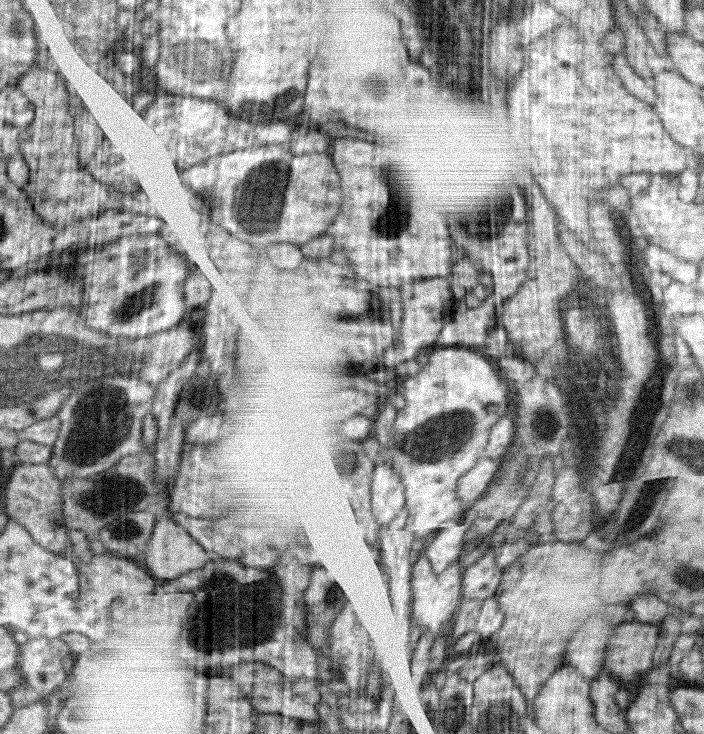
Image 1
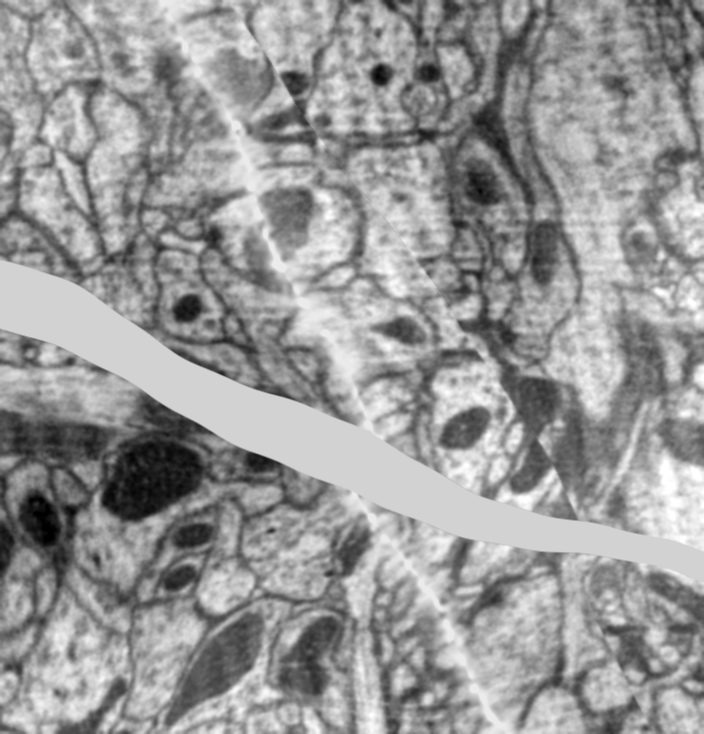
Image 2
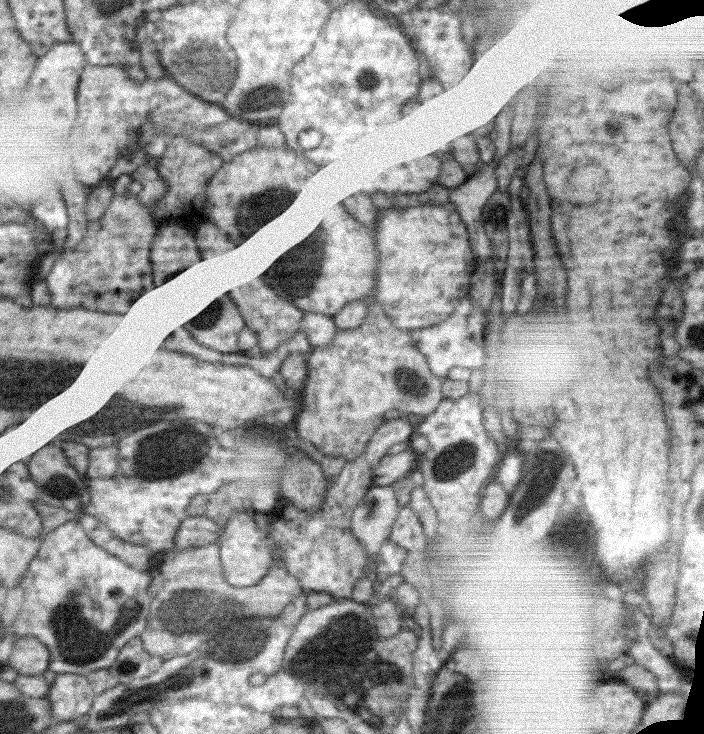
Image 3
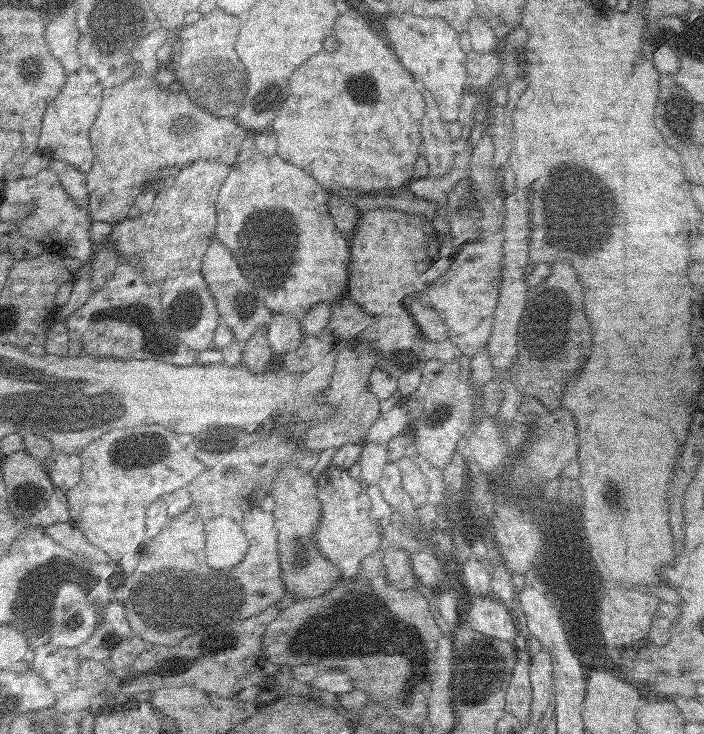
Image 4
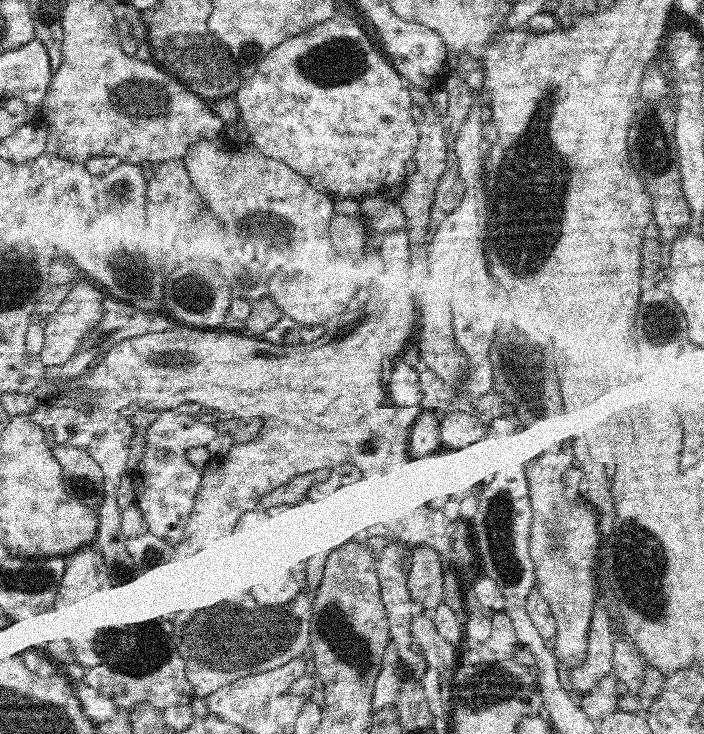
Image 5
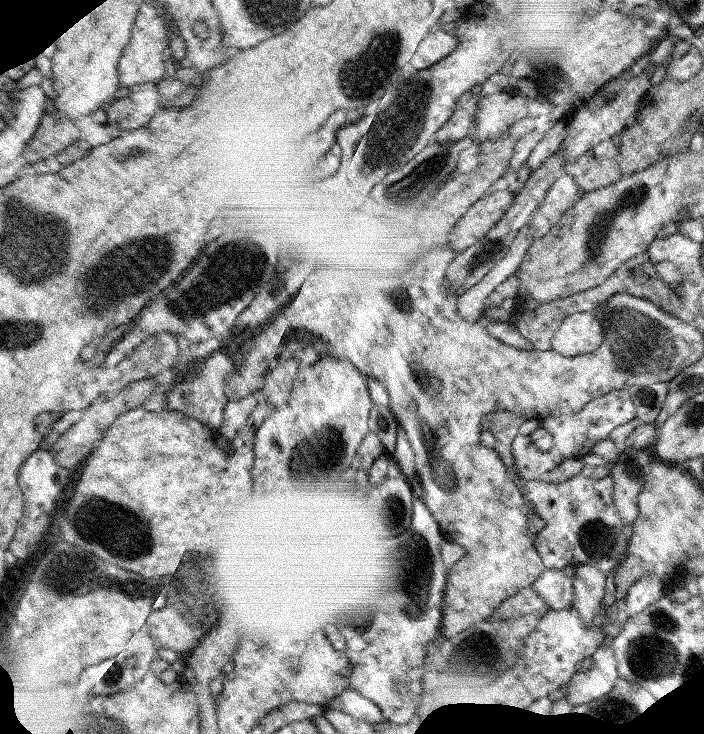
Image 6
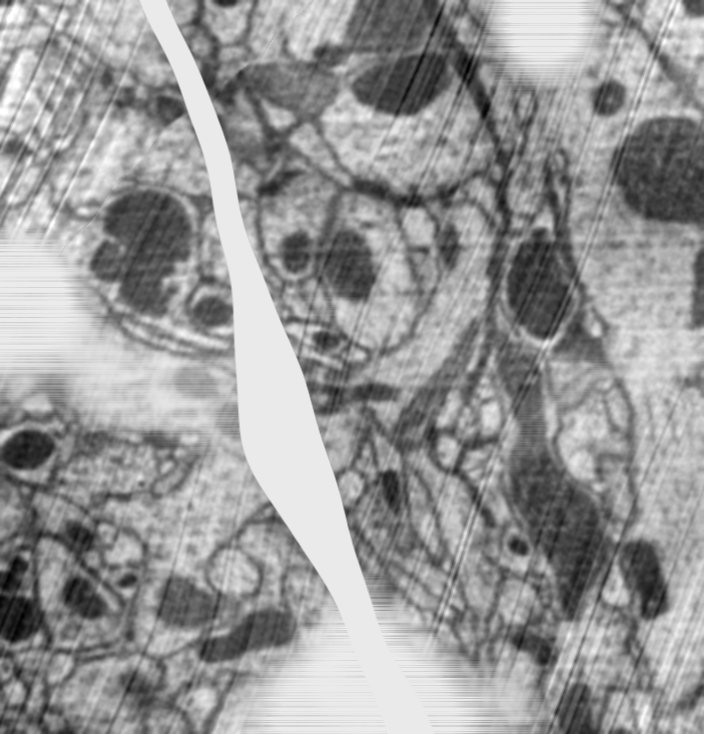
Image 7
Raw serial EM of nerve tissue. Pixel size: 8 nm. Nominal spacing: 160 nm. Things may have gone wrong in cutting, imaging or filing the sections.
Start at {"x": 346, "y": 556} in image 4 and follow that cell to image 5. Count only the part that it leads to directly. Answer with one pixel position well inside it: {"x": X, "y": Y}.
{"x": 398, "y": 606}

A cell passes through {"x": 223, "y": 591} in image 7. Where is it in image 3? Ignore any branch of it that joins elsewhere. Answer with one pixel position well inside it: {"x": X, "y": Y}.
{"x": 246, "y": 559}

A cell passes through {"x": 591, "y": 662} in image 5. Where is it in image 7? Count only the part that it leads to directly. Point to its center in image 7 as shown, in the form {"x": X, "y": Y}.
{"x": 617, "y": 592}

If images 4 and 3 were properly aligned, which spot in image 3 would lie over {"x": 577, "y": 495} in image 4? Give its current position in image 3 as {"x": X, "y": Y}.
{"x": 581, "y": 526}

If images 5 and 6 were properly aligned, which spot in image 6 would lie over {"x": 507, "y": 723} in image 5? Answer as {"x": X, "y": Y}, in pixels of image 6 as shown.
{"x": 592, "y": 44}

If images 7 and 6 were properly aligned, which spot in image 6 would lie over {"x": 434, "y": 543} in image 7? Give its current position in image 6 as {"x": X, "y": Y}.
{"x": 483, "y": 210}

